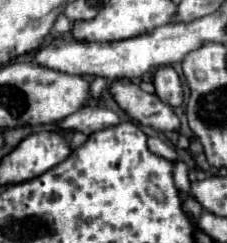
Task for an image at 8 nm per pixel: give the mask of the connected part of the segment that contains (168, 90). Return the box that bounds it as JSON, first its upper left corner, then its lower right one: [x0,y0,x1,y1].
[153,66,183,106]

